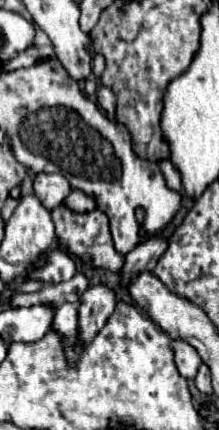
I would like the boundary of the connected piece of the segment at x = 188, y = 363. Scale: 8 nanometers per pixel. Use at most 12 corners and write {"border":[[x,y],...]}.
{"border":[[173,341],[175,365],[185,379],[195,379],[203,363],[197,349]]}

